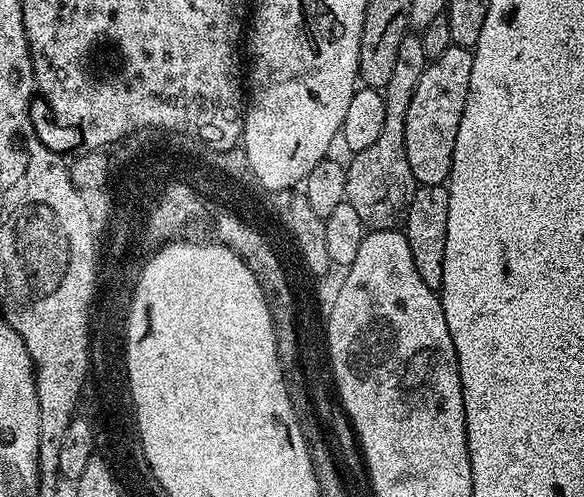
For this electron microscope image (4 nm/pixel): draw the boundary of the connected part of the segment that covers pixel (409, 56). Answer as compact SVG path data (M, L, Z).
M409 34L402 38L390 82L386 82L382 90L386 102L386 123L382 125L373 144L366 146L366 150L355 153L351 157L352 161L347 161L344 199L350 206L354 206L354 210L358 210L358 218L362 218L365 229L395 229L407 216L412 195L416 193L418 185L410 170L410 162L406 159L406 110L410 110L414 86L418 86L418 78L422 78L429 59L426 50L422 50L419 35Z

